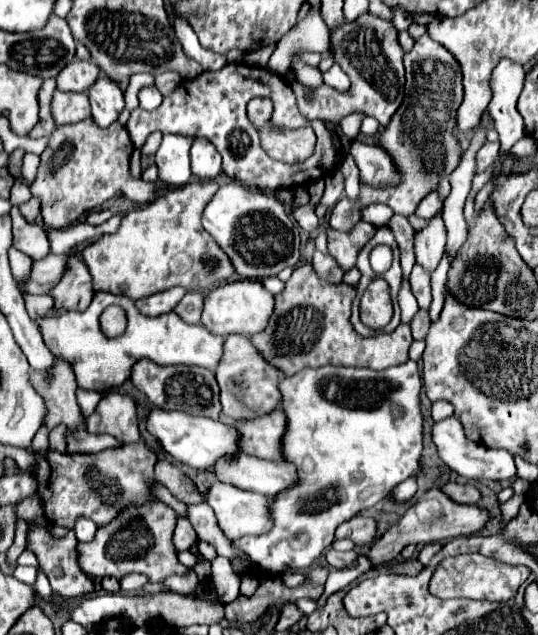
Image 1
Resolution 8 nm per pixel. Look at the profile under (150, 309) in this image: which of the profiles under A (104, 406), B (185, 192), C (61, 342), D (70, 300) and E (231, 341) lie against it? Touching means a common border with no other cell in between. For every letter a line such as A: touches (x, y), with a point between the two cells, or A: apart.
A: apart
B: touches (162, 290)
C: touches (146, 314)
D: apart
E: apart

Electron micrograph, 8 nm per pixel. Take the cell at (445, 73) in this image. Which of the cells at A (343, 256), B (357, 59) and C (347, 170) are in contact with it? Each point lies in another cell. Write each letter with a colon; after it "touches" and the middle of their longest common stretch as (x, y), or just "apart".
A: touches (342, 230)
B: touches (403, 90)
C: touches (357, 195)

